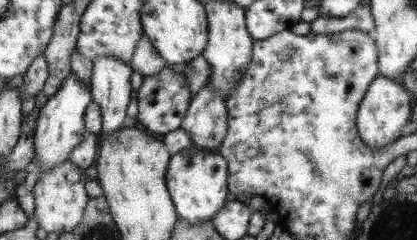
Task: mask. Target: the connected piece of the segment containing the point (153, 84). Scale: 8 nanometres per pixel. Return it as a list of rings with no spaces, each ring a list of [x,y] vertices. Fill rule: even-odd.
[[[164,68],[154,76],[144,77],[137,97],[139,111],[135,119],[148,132],[166,135],[182,127],[188,107],[191,104],[191,98],[191,91],[184,75]]]

